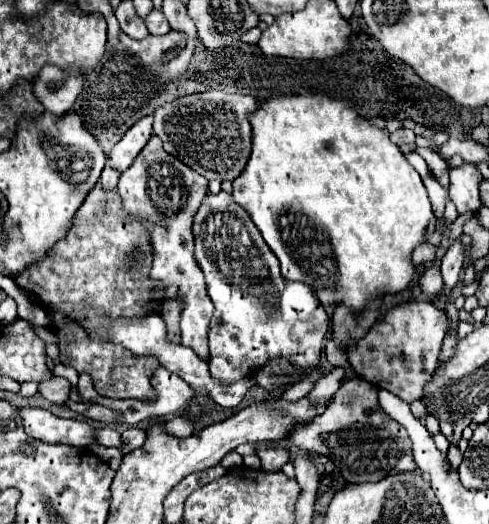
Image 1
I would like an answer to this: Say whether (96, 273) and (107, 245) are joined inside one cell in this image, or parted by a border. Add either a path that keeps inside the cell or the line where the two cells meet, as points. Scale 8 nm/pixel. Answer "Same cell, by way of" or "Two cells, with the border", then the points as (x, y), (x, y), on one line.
Same cell, by way of (103, 259)

